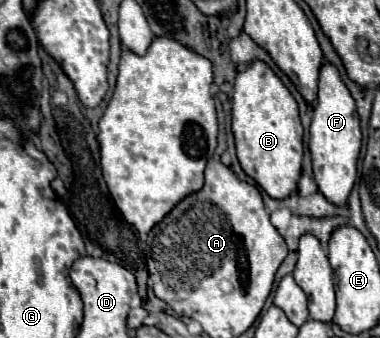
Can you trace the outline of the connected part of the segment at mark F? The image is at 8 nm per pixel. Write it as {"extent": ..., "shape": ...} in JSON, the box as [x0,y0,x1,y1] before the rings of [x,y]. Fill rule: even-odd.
{"extent":[310,62,362,204],"shape":[[[324,62],[318,78],[318,98],[314,102],[314,116],[310,124],[310,154],[314,166],[314,180],[318,190],[330,198],[334,204],[346,204],[348,194],[356,180],[356,162],[362,146],[360,118],[356,112],[356,102],[350,96],[350,90],[342,82],[338,68],[330,62]]]}

